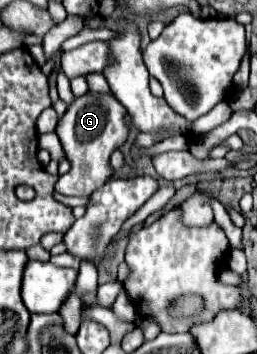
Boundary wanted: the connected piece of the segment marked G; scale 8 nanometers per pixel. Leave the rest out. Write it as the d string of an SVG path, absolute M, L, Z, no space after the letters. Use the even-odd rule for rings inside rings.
M87 92L67 106L67 112L61 116L55 132L67 152L67 160L71 162L71 170L59 176L55 192L63 196L89 196L111 178L113 172L109 168L109 156L127 142L129 116L125 106L111 92Z

